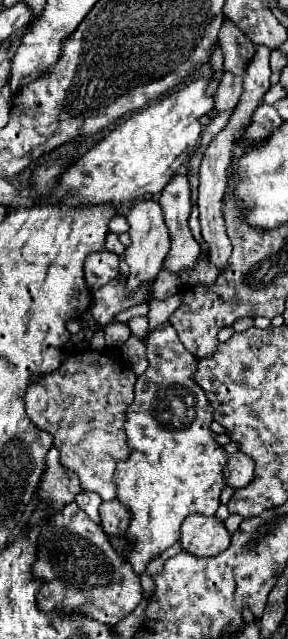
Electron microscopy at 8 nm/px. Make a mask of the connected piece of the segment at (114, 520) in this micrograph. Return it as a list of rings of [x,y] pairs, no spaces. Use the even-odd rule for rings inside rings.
[[[102,502],[100,506],[100,518],[102,518],[102,528],[106,536],[122,536],[130,524],[130,512],[118,502]]]

